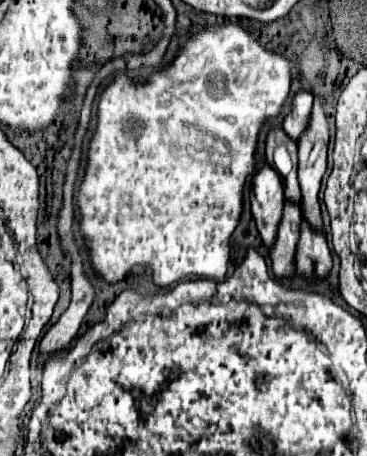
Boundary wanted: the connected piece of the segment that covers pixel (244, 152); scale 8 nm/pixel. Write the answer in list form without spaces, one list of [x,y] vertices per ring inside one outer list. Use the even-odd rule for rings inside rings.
[[[237,24],[205,28],[199,34],[191,36],[185,48],[181,50],[181,54],[173,60],[169,68],[163,70],[162,67],[154,70],[144,81],[127,78],[125,74],[117,74],[117,78],[101,94],[99,110],[97,110],[97,120],[99,120],[97,132],[89,144],[87,174],[81,184],[81,190],[76,195],[77,206],[81,210],[81,232],[89,244],[88,261],[91,267],[95,268],[107,282],[123,280],[123,276],[127,276],[137,266],[151,270],[153,282],[157,286],[169,286],[185,278],[223,280],[227,274],[227,264],[229,264],[229,238],[235,226],[239,224],[239,216],[241,216],[243,184],[255,166],[255,144],[257,144],[257,134],[261,130],[261,122],[269,116],[279,114],[281,106],[287,100],[289,86],[291,86],[289,60],[265,50],[255,38],[251,38],[251,34],[245,28]]]

